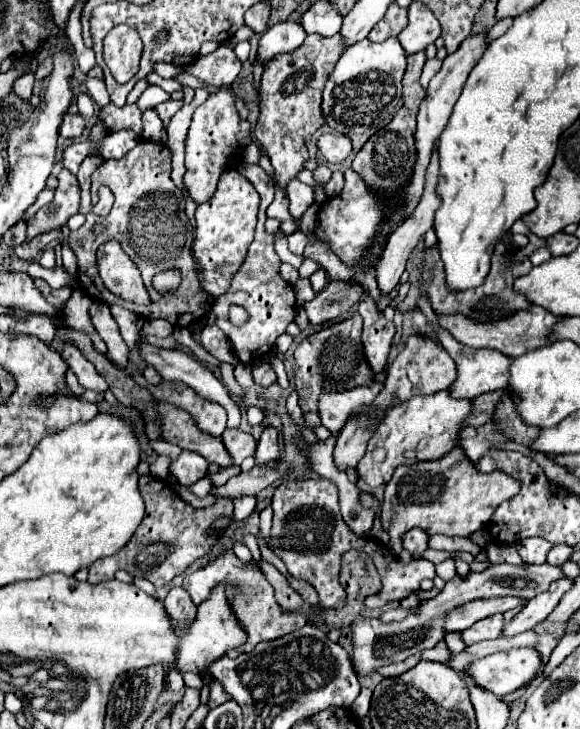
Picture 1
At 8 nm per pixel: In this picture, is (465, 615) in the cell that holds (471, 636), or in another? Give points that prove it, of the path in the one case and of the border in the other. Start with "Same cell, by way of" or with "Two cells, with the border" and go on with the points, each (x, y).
Two cells, with the border (461, 633), (464, 632), (464, 630), (471, 628), (476, 622), (479, 622), (484, 618), (488, 618), (488, 616), (503, 613)

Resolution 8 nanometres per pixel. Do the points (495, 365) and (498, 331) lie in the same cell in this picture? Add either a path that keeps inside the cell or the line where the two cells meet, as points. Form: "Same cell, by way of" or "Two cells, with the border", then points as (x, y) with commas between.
Two cells, with the border (458, 343), (465, 345), (465, 347), (489, 351), (498, 351), (501, 352), (501, 355), (506, 355), (511, 359)

